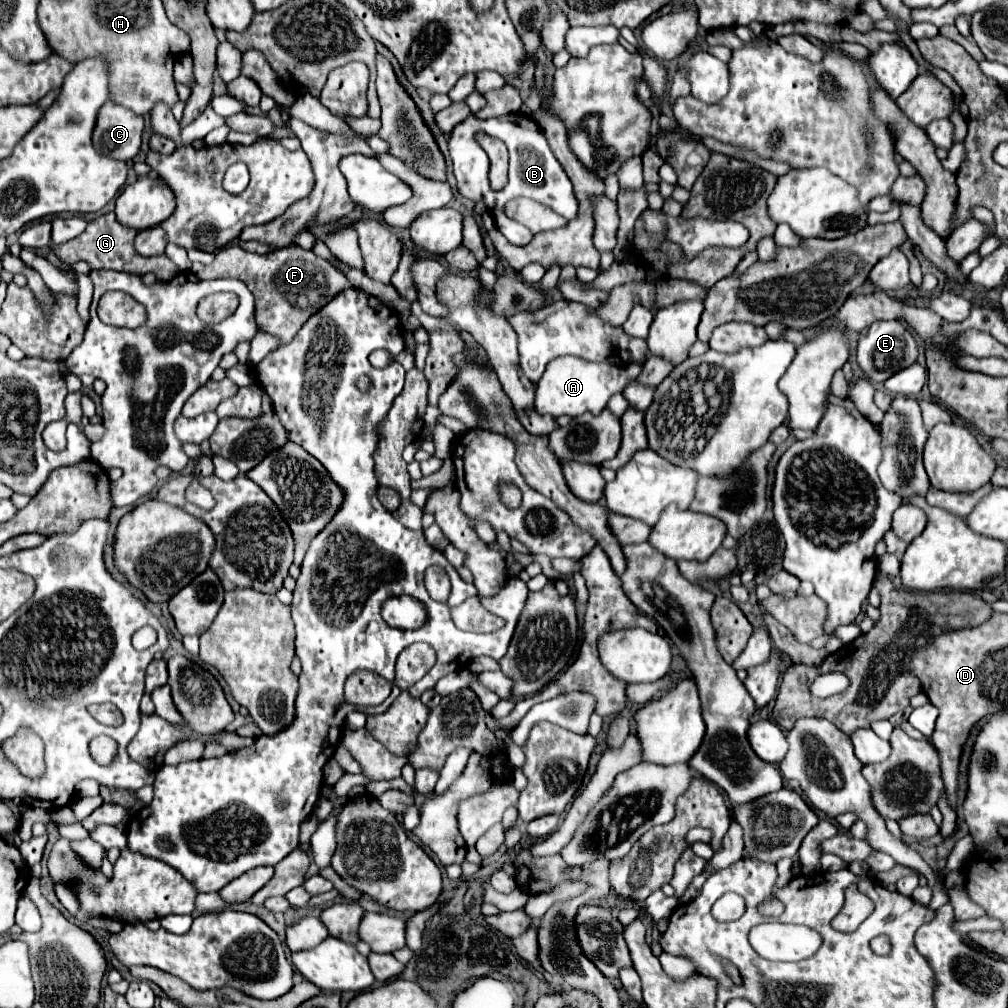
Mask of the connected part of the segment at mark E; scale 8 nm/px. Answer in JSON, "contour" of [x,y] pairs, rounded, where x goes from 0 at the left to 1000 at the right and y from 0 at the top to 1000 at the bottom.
{"contour":[[[870,317],[854,329],[850,345],[850,361],[856,367],[856,371],[868,381],[874,381],[886,371],[890,371],[890,367],[904,363],[906,359],[910,359],[910,353],[912,353],[910,335],[900,323],[896,325],[896,321],[890,317]]]}

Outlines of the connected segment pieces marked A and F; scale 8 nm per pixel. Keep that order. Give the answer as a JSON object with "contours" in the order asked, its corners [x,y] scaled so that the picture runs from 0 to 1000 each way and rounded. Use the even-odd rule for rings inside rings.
{"contours":[[[[557,353],[545,359],[541,365],[541,371],[533,379],[531,385],[531,407],[533,411],[545,411],[549,415],[553,413],[576,413],[580,409],[596,411],[596,407],[602,403],[604,395],[612,389],[618,389],[624,381],[624,375],[630,375],[635,371],[637,361],[624,361],[620,365],[608,363],[602,359],[580,359],[572,353]]],[[[235,240],[225,242],[215,250],[211,262],[191,262],[191,270],[195,276],[235,276],[245,282],[245,286],[253,294],[253,317],[257,327],[273,331],[281,337],[281,341],[289,339],[291,333],[299,327],[299,323],[326,300],[338,288],[350,286],[348,280],[324,258],[313,254],[311,248],[301,248],[299,244],[285,244],[277,248],[269,248],[267,252],[255,254],[239,248]]]]}

